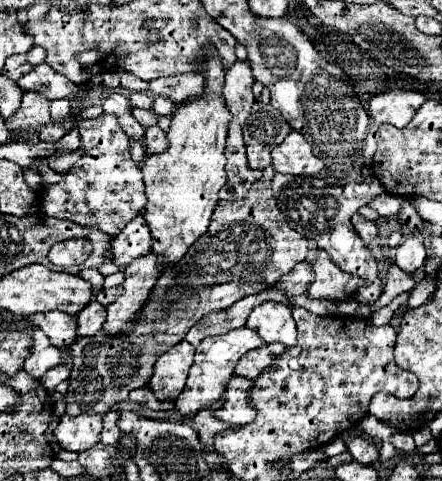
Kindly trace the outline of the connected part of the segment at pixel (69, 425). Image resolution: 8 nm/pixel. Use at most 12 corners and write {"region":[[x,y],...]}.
{"region":[[63,415],[55,437],[65,451],[99,443],[101,415]]}

